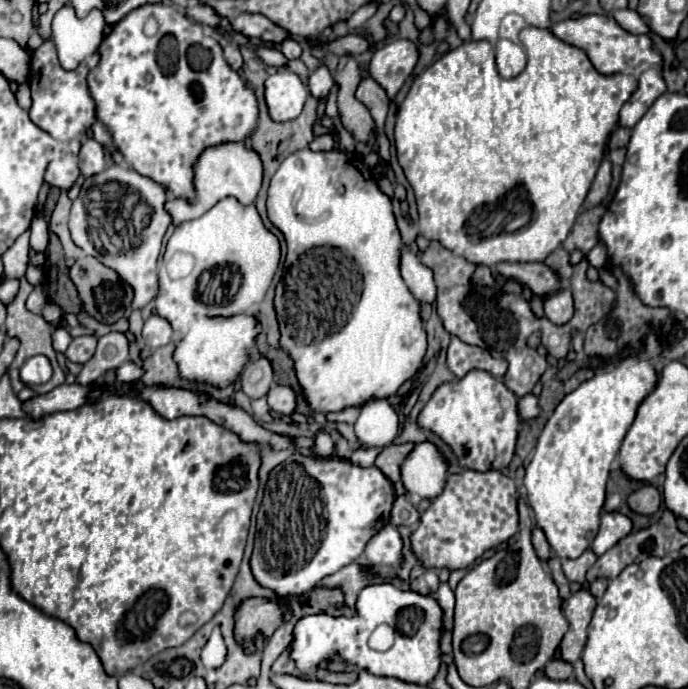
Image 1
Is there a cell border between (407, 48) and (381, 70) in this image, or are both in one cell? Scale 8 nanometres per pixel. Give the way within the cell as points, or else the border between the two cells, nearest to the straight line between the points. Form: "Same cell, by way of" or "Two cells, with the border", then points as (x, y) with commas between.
Same cell, by way of (383, 68)

